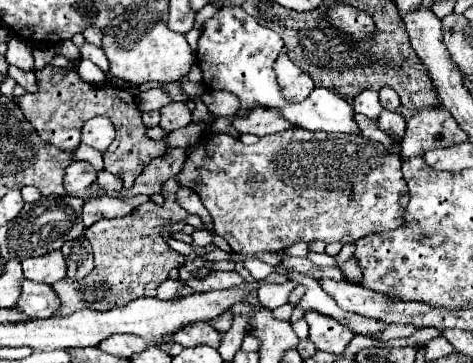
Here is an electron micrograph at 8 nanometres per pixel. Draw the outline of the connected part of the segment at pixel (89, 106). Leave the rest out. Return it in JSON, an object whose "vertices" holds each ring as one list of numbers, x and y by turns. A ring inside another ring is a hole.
{"vertices":[[47,65,45,69,37,71,37,83,39,91,25,93,17,99,23,115,33,125,33,129,39,133,39,137,57,149,63,151,75,151,81,143,81,130,87,119,93,119,95,115,105,115,113,127,115,127,115,139,105,151,105,169,119,177,125,185,125,189,133,187,135,177,143,171,143,167,155,159,163,157,167,153,167,143,163,139,155,141,147,135,147,127,143,125,141,111,135,103,135,97,119,87,113,85,89,85,85,83,75,69,59,69]]}

